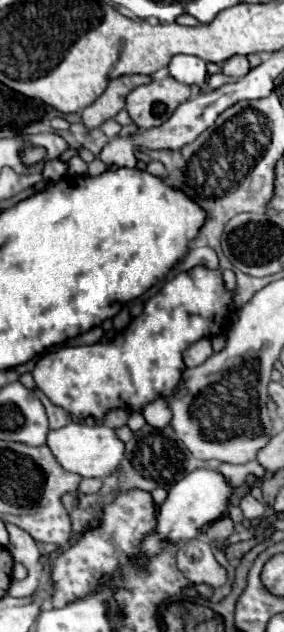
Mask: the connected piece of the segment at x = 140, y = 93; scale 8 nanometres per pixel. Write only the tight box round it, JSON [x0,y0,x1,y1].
[128,77,190,129]

